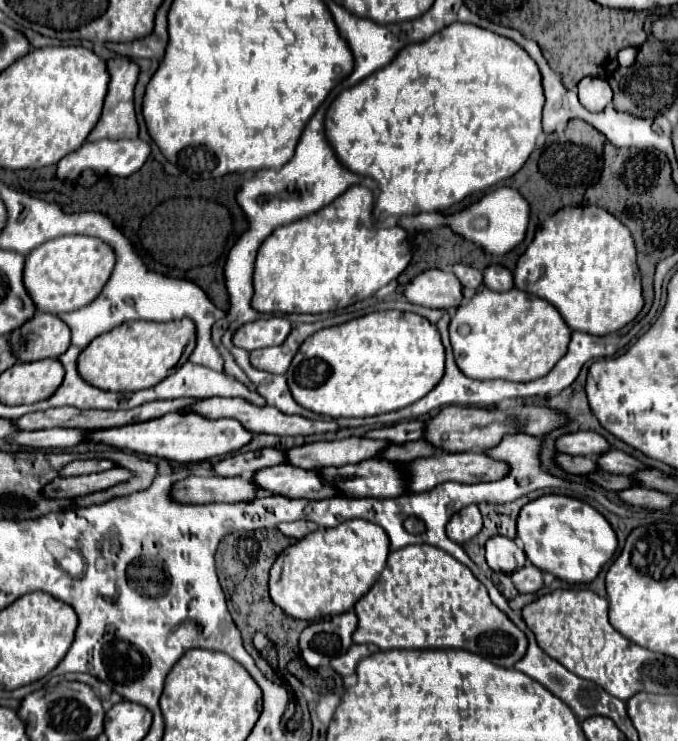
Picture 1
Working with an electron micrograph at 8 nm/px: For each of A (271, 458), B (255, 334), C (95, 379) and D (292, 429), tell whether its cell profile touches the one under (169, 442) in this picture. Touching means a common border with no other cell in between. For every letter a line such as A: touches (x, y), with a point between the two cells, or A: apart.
A: touches (226, 455)
B: apart
C: apart
D: touches (219, 418)

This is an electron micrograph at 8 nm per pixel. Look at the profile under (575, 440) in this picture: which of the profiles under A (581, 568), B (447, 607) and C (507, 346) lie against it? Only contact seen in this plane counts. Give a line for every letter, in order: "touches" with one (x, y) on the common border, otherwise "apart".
A: apart
B: apart
C: apart

